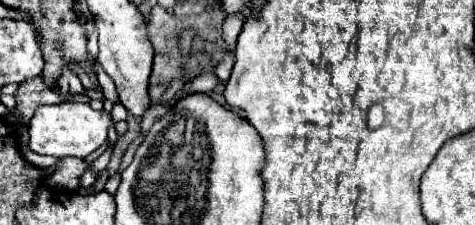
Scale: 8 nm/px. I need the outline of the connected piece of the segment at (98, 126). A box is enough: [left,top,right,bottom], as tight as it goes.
[29,102,111,158]

